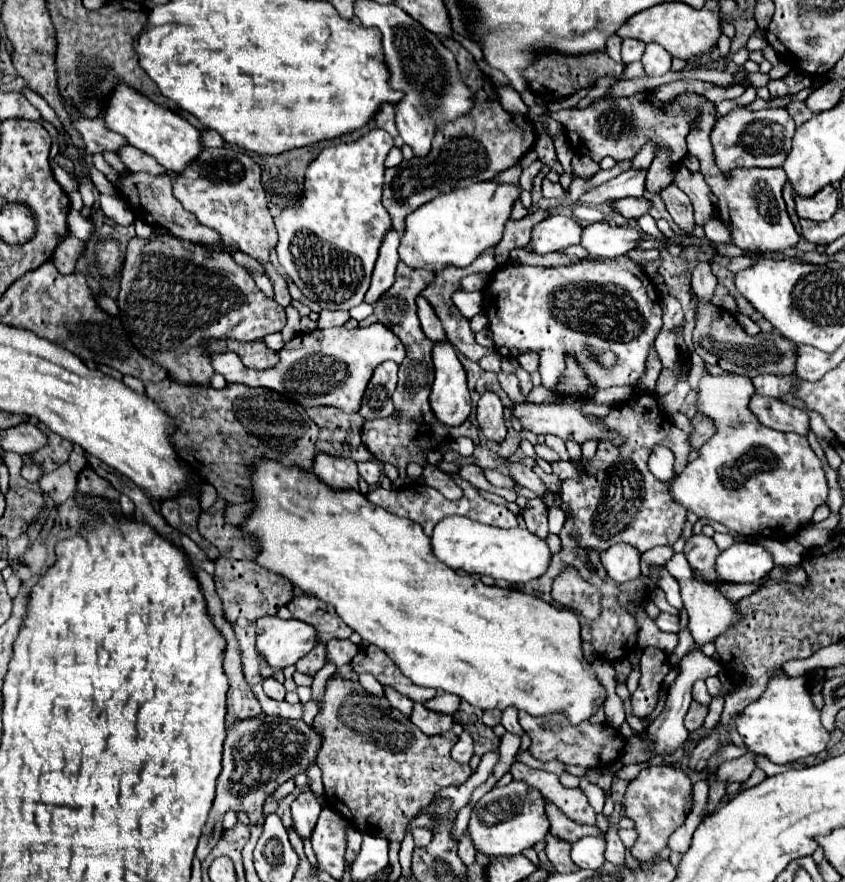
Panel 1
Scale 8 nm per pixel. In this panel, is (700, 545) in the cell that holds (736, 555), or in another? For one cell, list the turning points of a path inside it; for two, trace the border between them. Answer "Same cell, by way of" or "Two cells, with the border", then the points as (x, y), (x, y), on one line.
Two cells, with the border (721, 550), (721, 553), (718, 555), (718, 558), (715, 562), (715, 572), (716, 575), (721, 579), (721, 582)

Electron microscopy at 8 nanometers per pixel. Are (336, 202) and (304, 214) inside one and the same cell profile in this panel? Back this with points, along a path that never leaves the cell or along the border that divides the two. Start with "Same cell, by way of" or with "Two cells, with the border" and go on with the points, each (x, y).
Same cell, by way of (321, 212)

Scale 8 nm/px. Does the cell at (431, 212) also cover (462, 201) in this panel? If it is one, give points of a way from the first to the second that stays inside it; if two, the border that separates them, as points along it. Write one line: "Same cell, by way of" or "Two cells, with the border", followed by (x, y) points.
Same cell, by way of (452, 203)

